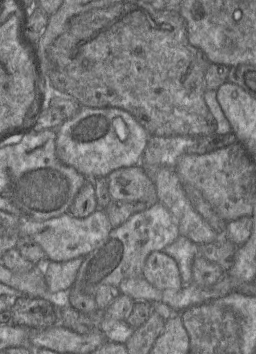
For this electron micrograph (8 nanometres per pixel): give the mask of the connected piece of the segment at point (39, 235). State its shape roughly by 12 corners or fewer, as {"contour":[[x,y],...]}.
{"contour":[[104,209],[20,218],[19,236],[34,240],[47,261],[93,251],[111,232]]}

